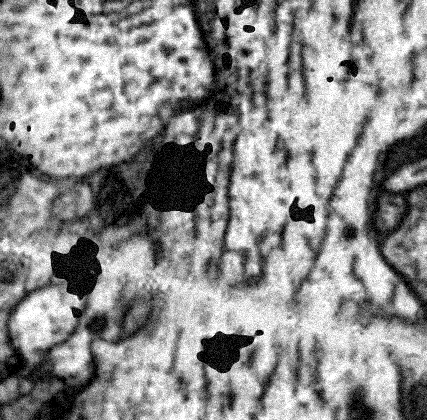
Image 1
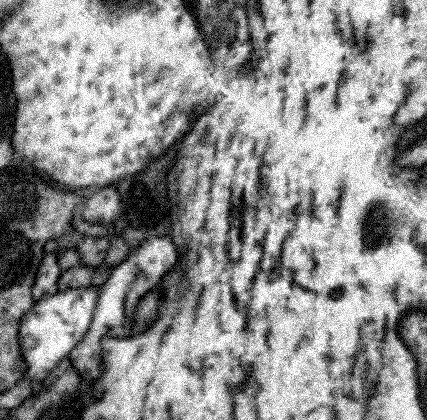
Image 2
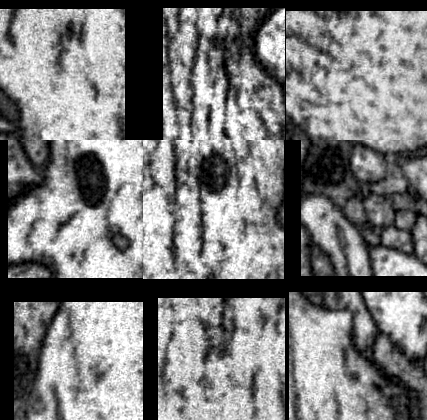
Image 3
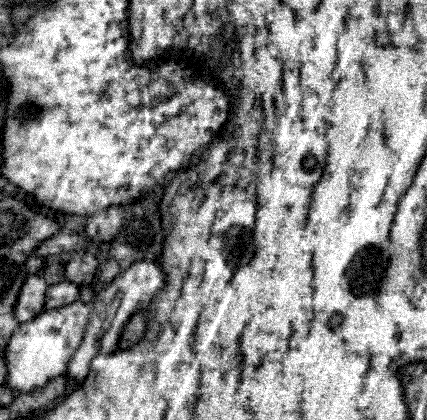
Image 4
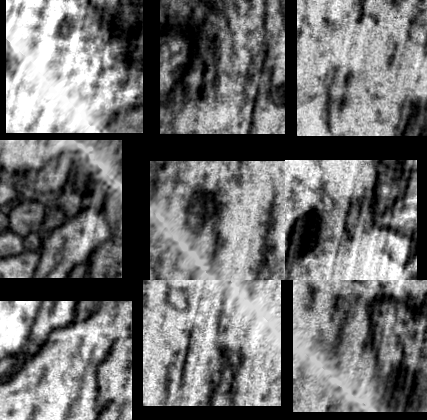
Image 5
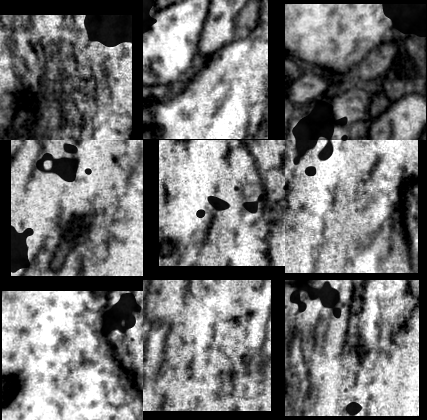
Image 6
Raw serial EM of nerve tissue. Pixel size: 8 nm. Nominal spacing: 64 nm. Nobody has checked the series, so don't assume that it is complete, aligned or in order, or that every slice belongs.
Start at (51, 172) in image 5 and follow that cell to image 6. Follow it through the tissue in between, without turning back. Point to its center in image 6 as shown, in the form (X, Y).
(377, 63)

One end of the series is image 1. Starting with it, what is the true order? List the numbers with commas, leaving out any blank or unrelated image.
1, 2, 3, 4, 5, 6

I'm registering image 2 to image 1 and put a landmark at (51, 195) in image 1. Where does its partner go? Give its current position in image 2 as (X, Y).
(78, 203)

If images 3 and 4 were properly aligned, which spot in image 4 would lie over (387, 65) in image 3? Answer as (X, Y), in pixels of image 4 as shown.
(81, 108)

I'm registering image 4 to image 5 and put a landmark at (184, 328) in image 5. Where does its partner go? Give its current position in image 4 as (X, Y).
(218, 390)

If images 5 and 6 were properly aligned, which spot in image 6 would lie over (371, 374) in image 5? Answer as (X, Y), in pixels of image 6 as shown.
(402, 249)

